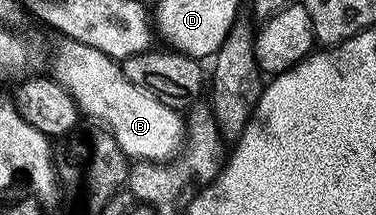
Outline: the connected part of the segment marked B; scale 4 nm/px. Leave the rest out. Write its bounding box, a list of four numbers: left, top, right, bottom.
[50,39,185,163]

